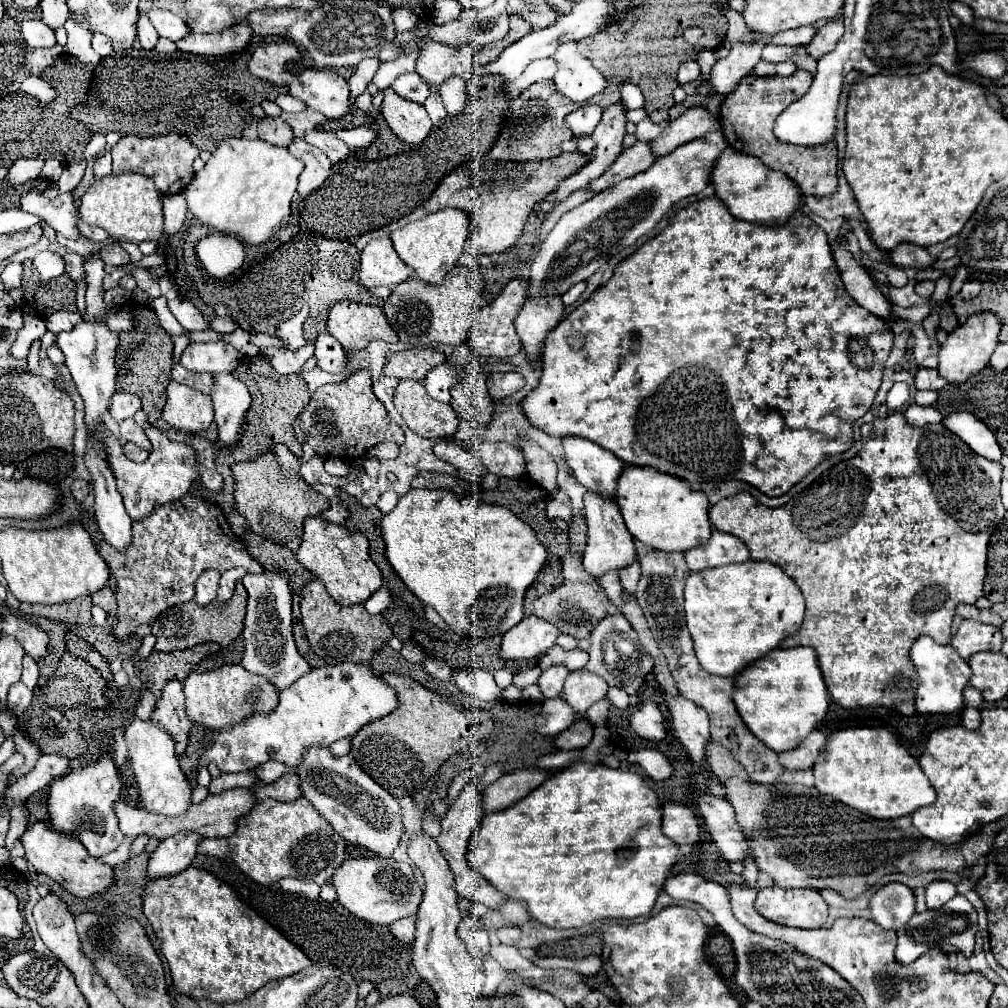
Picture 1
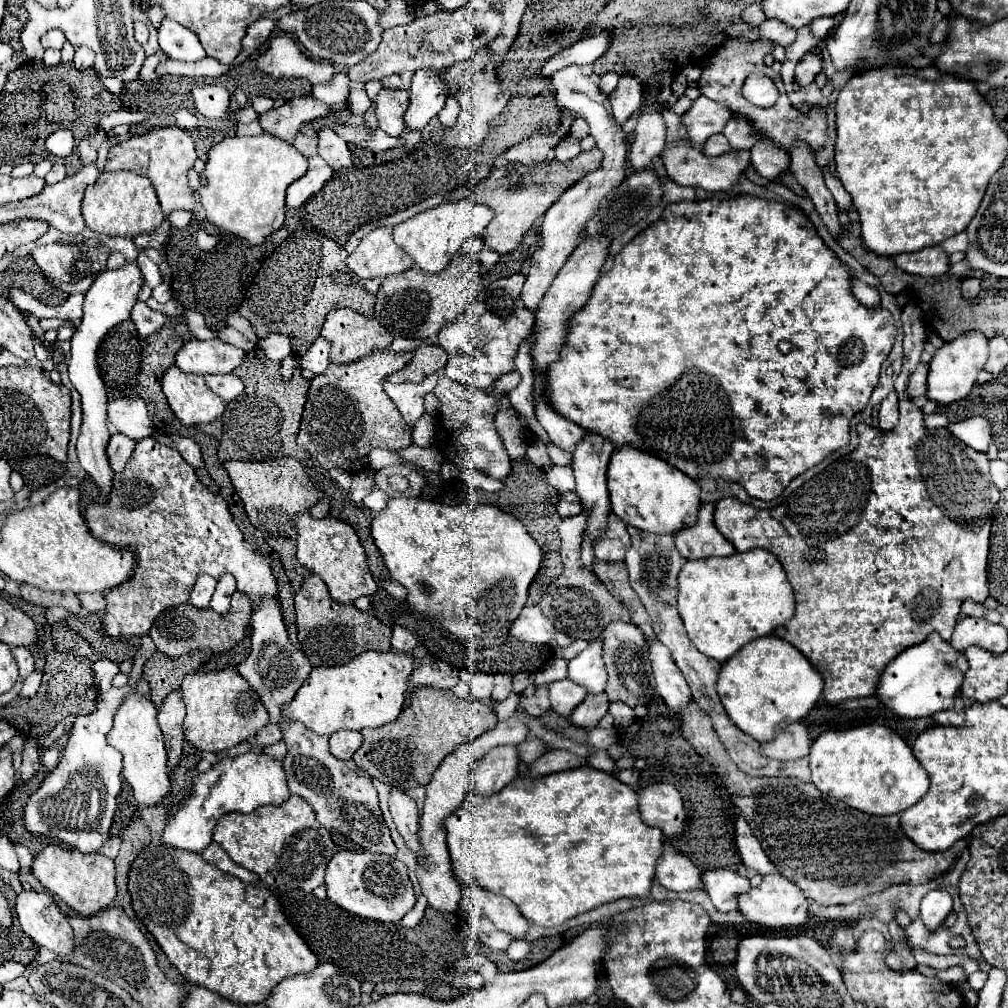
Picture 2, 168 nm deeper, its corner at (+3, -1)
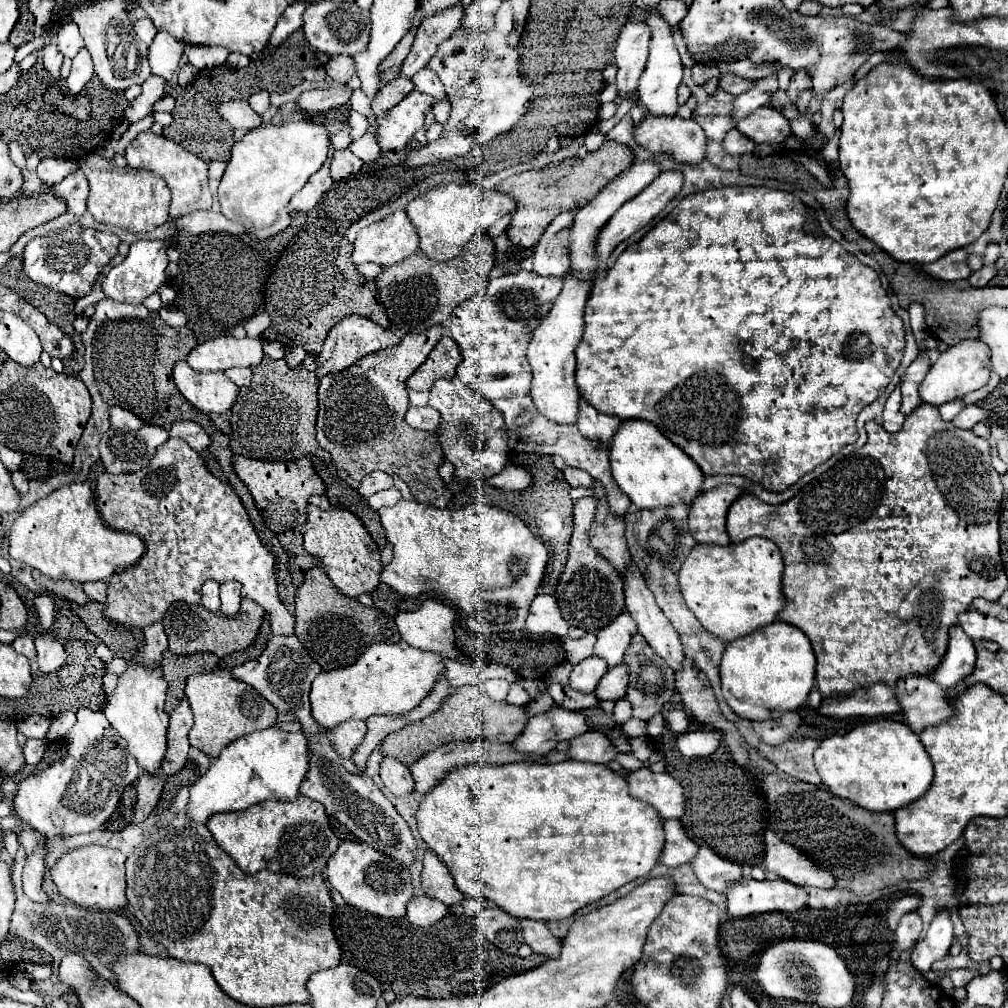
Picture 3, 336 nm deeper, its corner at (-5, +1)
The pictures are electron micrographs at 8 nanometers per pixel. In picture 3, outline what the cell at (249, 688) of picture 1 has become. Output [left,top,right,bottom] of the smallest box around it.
[185,669,277,757]

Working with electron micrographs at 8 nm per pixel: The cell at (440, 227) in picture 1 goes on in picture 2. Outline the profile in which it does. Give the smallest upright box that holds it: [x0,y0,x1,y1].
[393,197,493,273]

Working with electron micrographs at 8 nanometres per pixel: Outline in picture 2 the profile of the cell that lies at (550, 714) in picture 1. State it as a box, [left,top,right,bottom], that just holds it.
[549,679,587,717]

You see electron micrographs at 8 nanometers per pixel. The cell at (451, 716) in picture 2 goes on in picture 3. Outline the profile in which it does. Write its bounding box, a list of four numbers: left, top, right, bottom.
[383,685,527,765]

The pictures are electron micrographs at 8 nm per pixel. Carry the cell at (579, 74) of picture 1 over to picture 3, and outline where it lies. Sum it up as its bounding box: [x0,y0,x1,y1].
[533,211,575,277]

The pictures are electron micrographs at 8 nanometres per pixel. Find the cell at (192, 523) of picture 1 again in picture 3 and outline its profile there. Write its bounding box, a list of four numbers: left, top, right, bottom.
[97,439,295,635]

